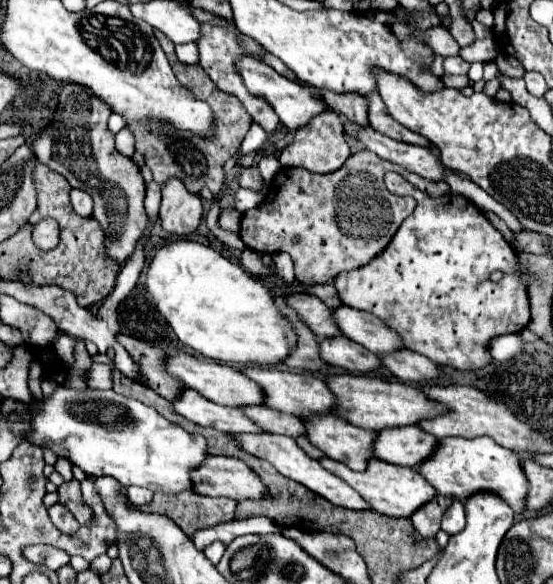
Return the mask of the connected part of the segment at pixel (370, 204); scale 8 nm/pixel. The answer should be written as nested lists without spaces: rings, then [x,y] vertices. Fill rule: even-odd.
[[[370,151],[354,153],[352,157],[346,159],[346,163],[340,169],[336,169],[332,173],[324,173],[324,175],[310,173],[300,167],[282,167],[272,181],[272,199],[242,215],[240,239],[246,243],[246,247],[250,247],[258,253],[278,253],[278,251],[290,253],[290,257],[294,261],[296,279],[300,283],[306,283],[306,285],[330,283],[338,273],[358,269],[358,265],[366,265],[366,261],[374,259],[388,245],[388,241],[392,239],[392,235],[396,233],[400,223],[412,213],[412,209],[414,209],[412,199],[392,195],[384,187],[384,175],[388,171],[396,171],[396,173],[404,175],[404,179],[408,179],[418,189],[426,191],[430,197],[438,197],[438,195],[450,191],[446,181],[424,179],[400,165],[380,159],[378,155],[374,155]]]

